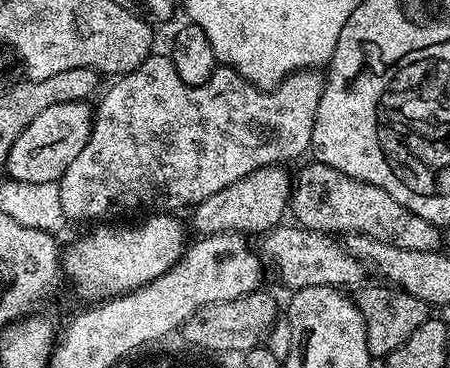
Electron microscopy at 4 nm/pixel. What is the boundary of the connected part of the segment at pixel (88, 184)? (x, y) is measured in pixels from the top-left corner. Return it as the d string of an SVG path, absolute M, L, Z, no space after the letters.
M149 55L134 71L117 76L113 80L116 82L105 91L100 106L98 104L95 106L90 139L86 139L86 147L82 147L78 159L74 159L74 163L70 163L70 167L66 167L66 171L59 179L62 211L69 222L92 221L88 223L100 223L107 218L104 216L115 205L120 209L128 209L131 207L132 201L134 204L148 209L144 211L180 211L176 209L184 209L187 205L187 209L195 207L200 201L208 199L215 192L222 191L223 188L230 187L231 184L238 183L252 172L268 166L279 166L281 163L287 163L286 161L290 160L291 157L298 156L299 153L305 152L307 154L309 152L312 143L314 119L324 90L325 74L323 72L316 69L300 69L297 73L289 73L275 89L267 90L259 89L257 85L250 84L237 69L218 67L213 71L212 77L206 84L187 85L182 83L182 79L178 79L171 56L156 56Z

